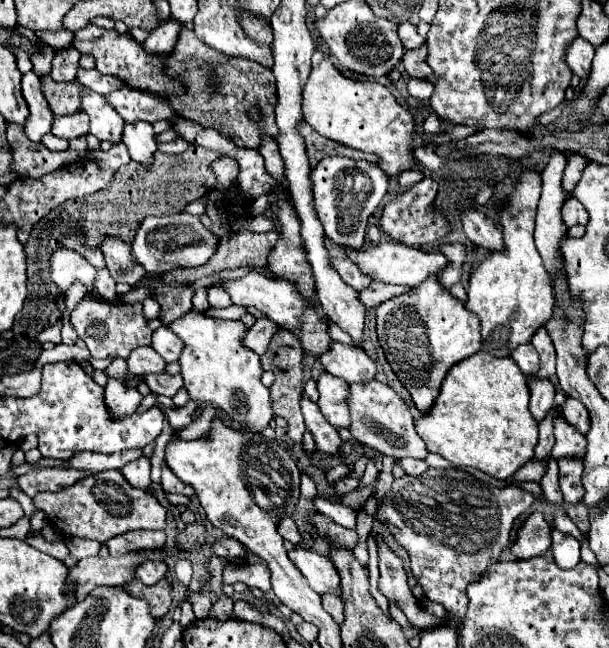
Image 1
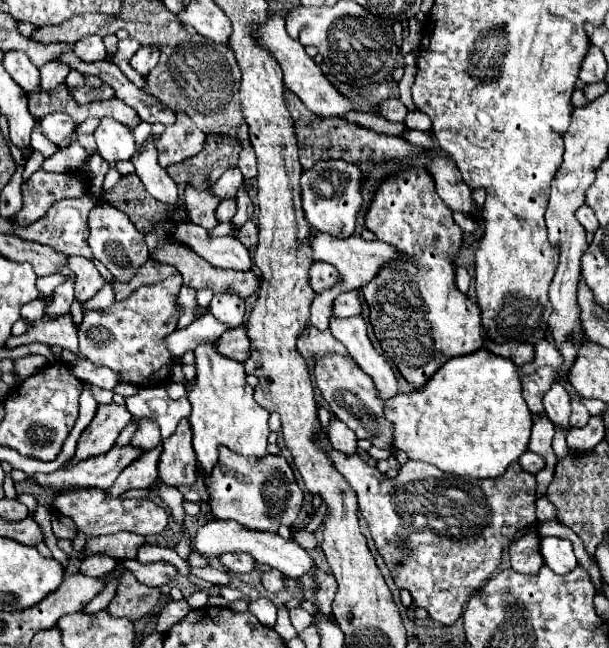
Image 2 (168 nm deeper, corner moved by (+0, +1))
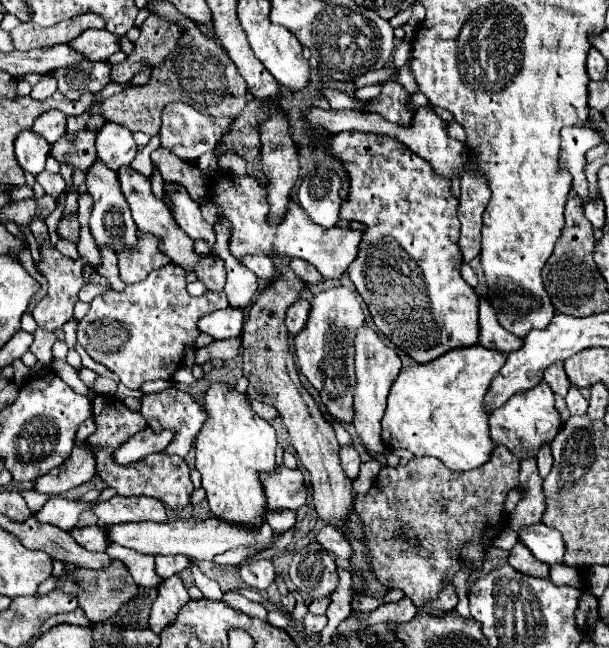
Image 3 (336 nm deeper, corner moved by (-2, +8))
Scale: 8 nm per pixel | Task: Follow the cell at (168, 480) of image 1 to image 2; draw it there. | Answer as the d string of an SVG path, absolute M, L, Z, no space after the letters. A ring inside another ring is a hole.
M183 419L177 431L163 441L163 453L159 457L159 477L173 487L191 487L195 483L197 455L191 445L191 427Z

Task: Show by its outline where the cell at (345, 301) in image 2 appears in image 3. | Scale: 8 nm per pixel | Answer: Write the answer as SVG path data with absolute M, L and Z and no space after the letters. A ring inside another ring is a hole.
M345 286L323 290L311 298L309 320L305 328L293 338L295 354L299 360L299 370L307 376L311 386L319 392L325 410L337 422L349 424L353 420L353 390L355 390L355 334L357 328L365 326L365 316L361 310L361 300L357 294Z

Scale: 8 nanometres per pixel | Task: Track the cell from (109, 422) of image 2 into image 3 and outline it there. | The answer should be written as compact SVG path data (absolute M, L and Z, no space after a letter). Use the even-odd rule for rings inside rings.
M87 444L75 446L65 464L53 468L49 474L35 480L33 490L39 494L59 496L71 488L89 482L95 476L95 456Z

